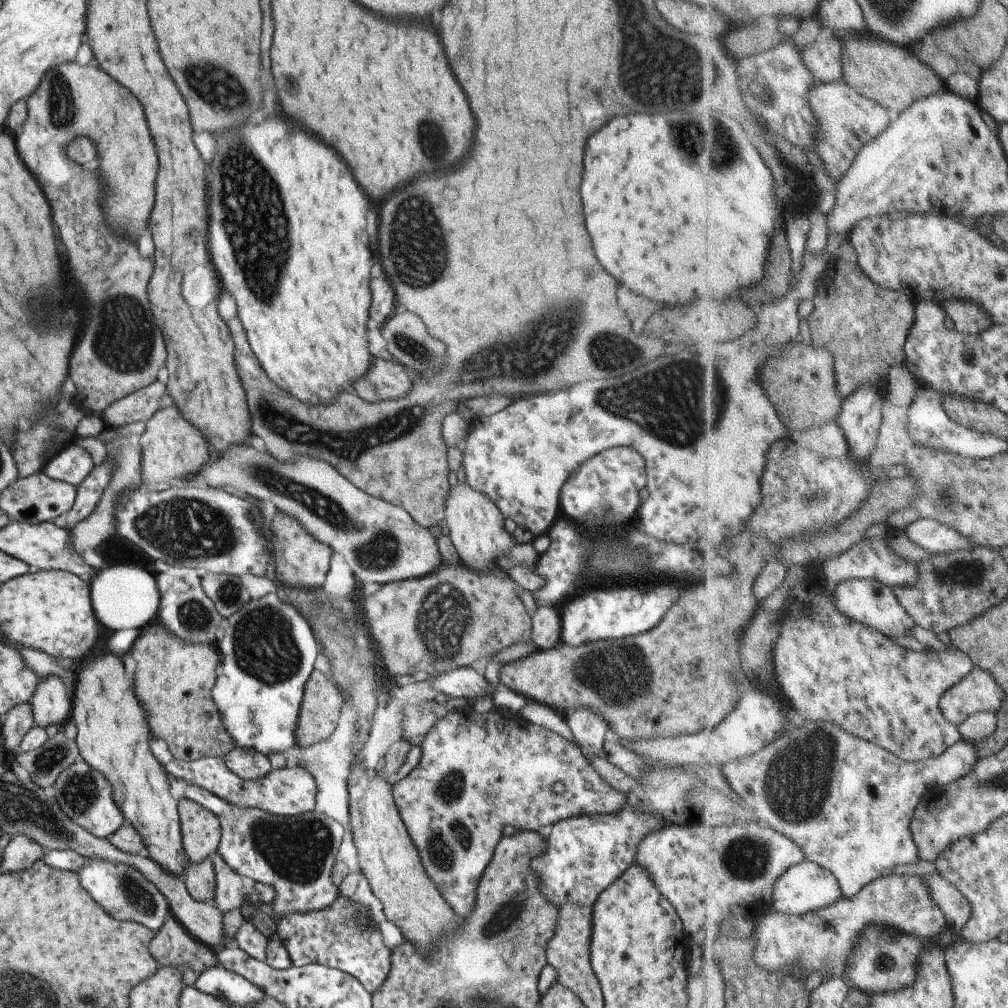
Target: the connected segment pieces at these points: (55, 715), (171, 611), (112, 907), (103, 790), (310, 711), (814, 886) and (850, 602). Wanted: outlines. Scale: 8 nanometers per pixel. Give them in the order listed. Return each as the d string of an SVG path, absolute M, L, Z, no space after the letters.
M48 676L44 680L38 679L38 684L34 694L32 694L31 706L34 714L34 724L36 727L42 726L42 728L48 728L48 726L60 726L71 718L72 705L68 696L74 696L74 694L68 694L68 688L66 688L66 682L60 678L60 676Z
M170 567L158 573L156 582L160 590L160 608L156 621L166 630L176 634L180 640L194 644L211 644L217 641L226 621L218 614L214 603L202 588L202 573L194 568Z
M90 859L77 872L80 876L80 884L86 892L100 904L110 916L118 920L134 920L140 922L155 932L159 931L170 916L171 910L168 900L162 893L142 874L137 868L128 864L110 864L104 860Z
M79 760L66 768L66 770L63 770L51 785L50 791L53 793L60 810L64 812L66 818L76 822L80 828L84 828L86 832L90 832L96 838L110 838L126 822L126 818L120 812L118 804L114 804L112 786L106 780L106 776L102 776L98 770L90 768L83 760Z
M314 669L306 681L296 724L296 744L304 748L326 740L340 720L343 700L334 681Z
M806 861L792 866L776 883L775 901L772 907L791 915L805 915L834 906L842 900L843 887L835 872L815 861Z
M846 580L840 586L833 588L833 592L836 593L838 608L846 616L850 616L858 622L872 624L876 630L886 636L912 636L910 631L918 626L914 616L900 602L897 592L880 580Z

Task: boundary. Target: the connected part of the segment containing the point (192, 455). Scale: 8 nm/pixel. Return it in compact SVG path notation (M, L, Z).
M174 406L154 413L145 422L146 430L137 437L142 456L140 460L140 476L143 482L155 484L157 487L169 488L174 483L186 485L190 474L196 474L208 464L210 442L206 436L192 426Z

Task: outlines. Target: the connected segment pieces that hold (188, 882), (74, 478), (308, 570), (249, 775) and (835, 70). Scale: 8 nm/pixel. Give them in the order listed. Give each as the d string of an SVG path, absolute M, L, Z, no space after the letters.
M210 858L194 864L188 860L182 872L183 883L192 898L198 902L211 902L216 890L215 870Z
M70 442L48 460L43 471L48 478L72 484L77 488L92 472L92 468L94 462L88 450Z
M284 512L274 516L269 531L272 537L273 556L276 563L275 574L278 582L298 590L316 590L327 583L326 576L331 567L332 556L330 546L316 540L298 520L286 516Z
M236 747L228 754L222 754L222 760L234 774L244 779L258 780L260 776L266 776L272 770L268 757L254 750L242 750Z
M842 37L820 38L806 46L802 52L802 60L814 72L819 83L838 82L845 80L844 60L842 55L845 46Z

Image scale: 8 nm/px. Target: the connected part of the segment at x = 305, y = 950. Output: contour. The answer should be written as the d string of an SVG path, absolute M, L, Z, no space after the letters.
M340 895L330 908L324 908L318 912L306 912L306 914L292 912L288 916L278 918L270 904L264 904L259 899L255 899L243 901L240 911L247 922L252 922L257 912L270 916L276 924L278 938L284 942L289 953L292 967L303 967L309 964L334 967L355 976L368 994L374 994L390 974L392 950L384 945L379 926L370 926L364 920L354 918L354 914L364 910L364 905L356 902L352 897L346 898Z

